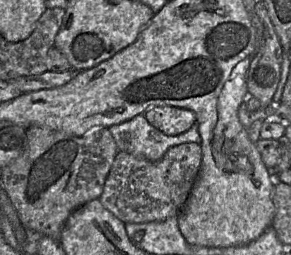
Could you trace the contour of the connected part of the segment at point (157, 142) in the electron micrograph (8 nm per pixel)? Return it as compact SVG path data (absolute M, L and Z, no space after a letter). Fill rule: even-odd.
M144 114L109 128L118 151L144 158L151 162L159 161L167 150L182 143L199 143L201 136L197 121L182 134L169 136L153 127Z

